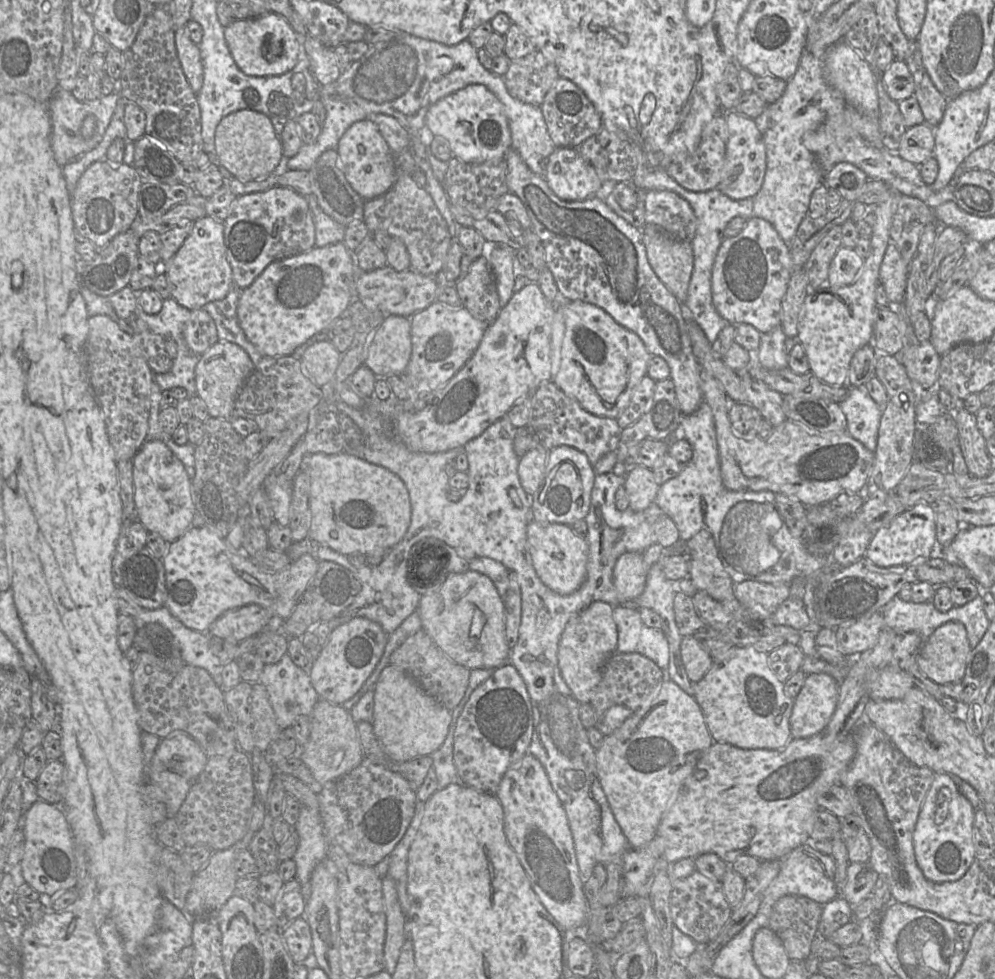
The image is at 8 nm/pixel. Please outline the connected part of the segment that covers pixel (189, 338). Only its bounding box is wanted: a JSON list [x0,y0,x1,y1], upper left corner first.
[183,308,219,356]

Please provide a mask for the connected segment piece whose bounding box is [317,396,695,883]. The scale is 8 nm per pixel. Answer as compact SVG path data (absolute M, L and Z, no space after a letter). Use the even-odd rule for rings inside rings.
M374 396L368 398L366 404L360 409L351 407L338 399L335 410L351 418L363 435L362 442L354 447L347 447L347 442L345 441L344 452L371 464L384 467L396 474L403 481L408 490L411 503L411 522L404 537L387 552L385 558L378 566L365 565L363 567L355 567L350 563L347 556L334 551L328 546L318 546L317 559L319 561L332 561L347 568L362 585L361 591L356 596L354 602L337 617L327 621L329 626L331 629L335 629L337 623L342 625L355 617L363 617L378 623L387 635L392 634L408 616L418 609L421 594L417 590L417 582L420 582L418 580L417 569L422 561L425 561L421 559L425 550L415 550L415 548L421 543L425 543L424 539L435 538L443 541L446 545L455 549L459 556L470 561L477 557L494 559L504 564L514 574L521 589L522 618L518 642L510 652L510 664L517 669L523 678L531 700L534 733L528 753L536 757L543 765L550 783L565 809L574 840L577 864L584 883L591 876L595 865L598 863L606 865L616 860L631 847L613 815L601 786L596 766L597 750L591 746L587 730L581 723L579 716L580 703L576 700L560 673L558 648L568 621L592 602L606 602L614 607L633 606L637 609L652 609L662 619L661 630L665 634L669 645L667 677L687 694L694 695L693 687L695 683L691 682L688 678L681 658L681 641L683 637L679 633L675 622L674 598L677 589L675 583L666 578L663 570L666 559L676 556L673 555L671 548L664 548L661 557L648 572L643 593L632 603L621 604L613 583L613 569L622 554L626 552L643 552L649 546L656 543L653 524L664 512L655 502L640 512L635 512L630 508L624 511L618 510L615 505L615 494L618 488L624 484L625 475L617 475L613 472L596 474L591 495L590 510L585 518L588 525L586 540L589 546L586 579L575 592L569 595L560 595L552 591L540 580L532 563L527 538L527 527L531 521L532 497L524 490L519 479L518 466L520 458L514 450L514 439L518 428L512 425L507 415L492 423L483 433L466 443L463 448L455 448L444 452L425 453L411 451L396 437L393 423L397 416L403 411L415 411L413 403L409 399L398 400L392 397L388 400L379 400ZM462 451L465 451L468 458L467 472L469 475L469 486L465 490L464 497L459 502L452 502L447 498L449 477L446 473L446 466L449 462L454 461Z

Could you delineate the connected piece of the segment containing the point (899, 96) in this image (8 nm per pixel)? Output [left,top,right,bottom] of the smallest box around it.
[882,59,915,102]

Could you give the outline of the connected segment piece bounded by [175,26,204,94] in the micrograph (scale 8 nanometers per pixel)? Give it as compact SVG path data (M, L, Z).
M185 26L175 32L175 44L183 72L193 89L198 94L203 86L204 70L199 45L192 42Z

